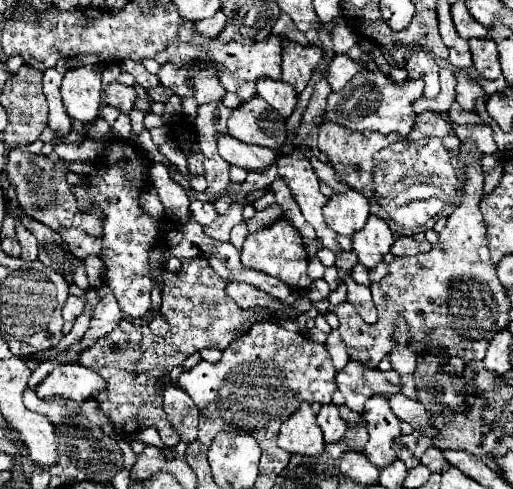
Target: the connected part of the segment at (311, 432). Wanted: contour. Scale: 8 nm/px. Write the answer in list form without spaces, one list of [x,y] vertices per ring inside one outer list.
[[[300,403],[300,407],[282,423],[278,433],[278,445],[288,453],[298,455],[320,455],[324,451],[324,437],[316,423],[316,415],[310,403]]]

